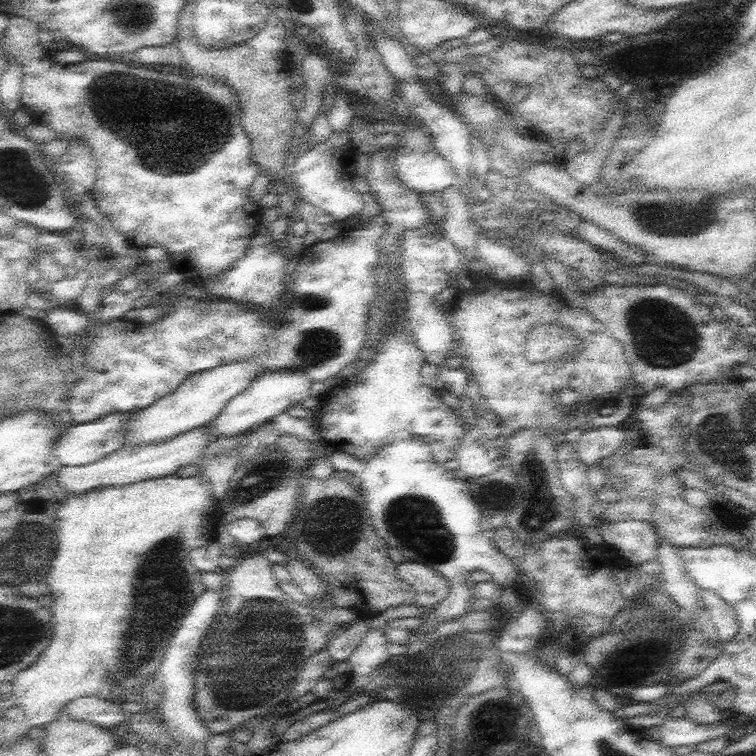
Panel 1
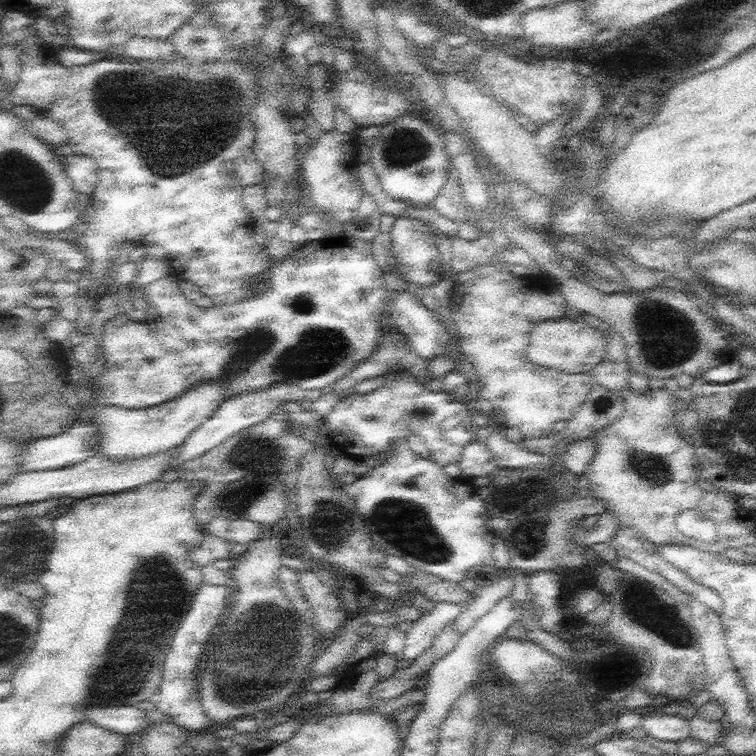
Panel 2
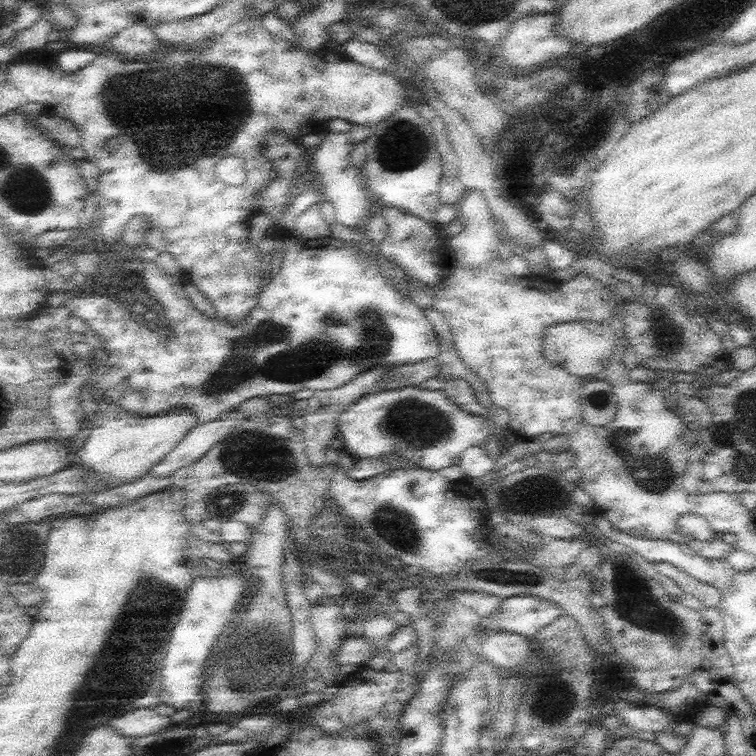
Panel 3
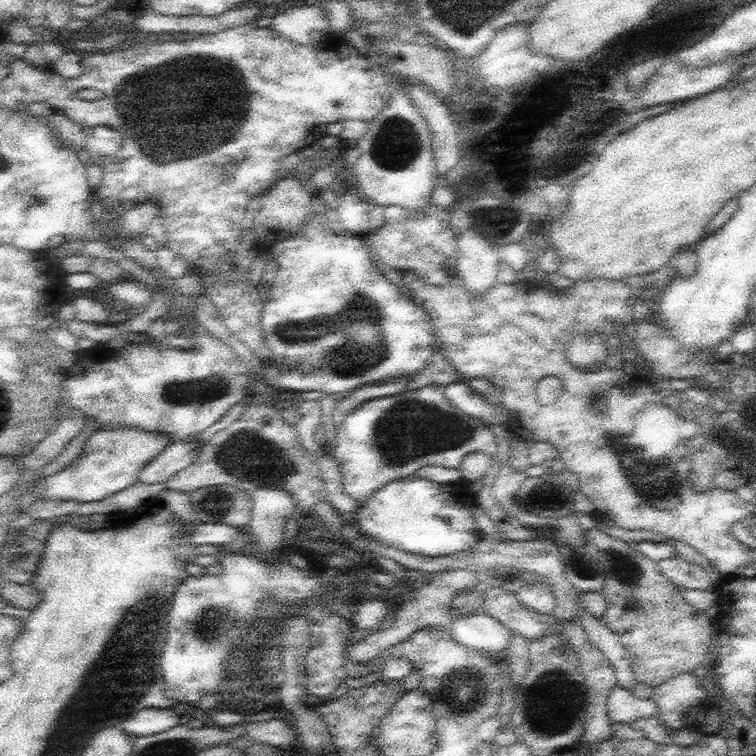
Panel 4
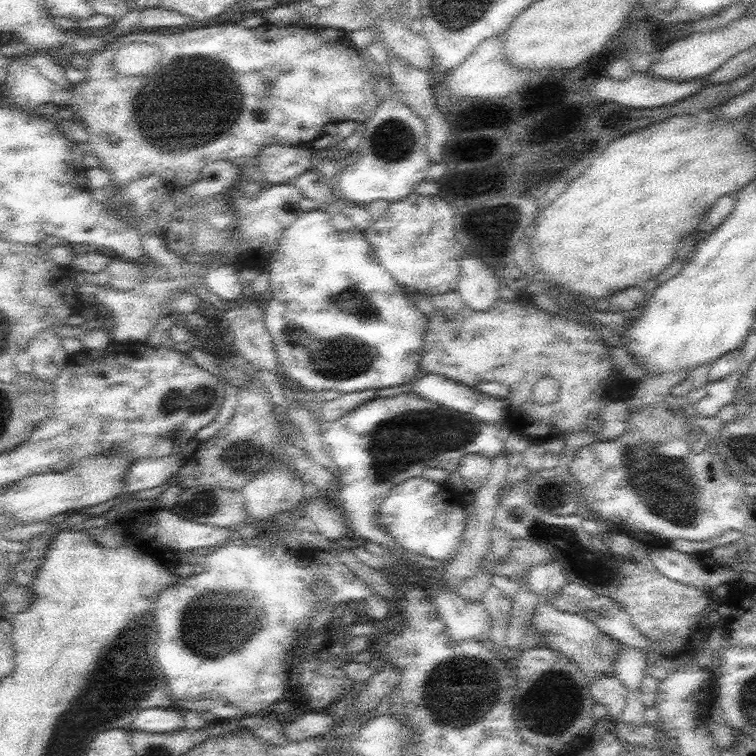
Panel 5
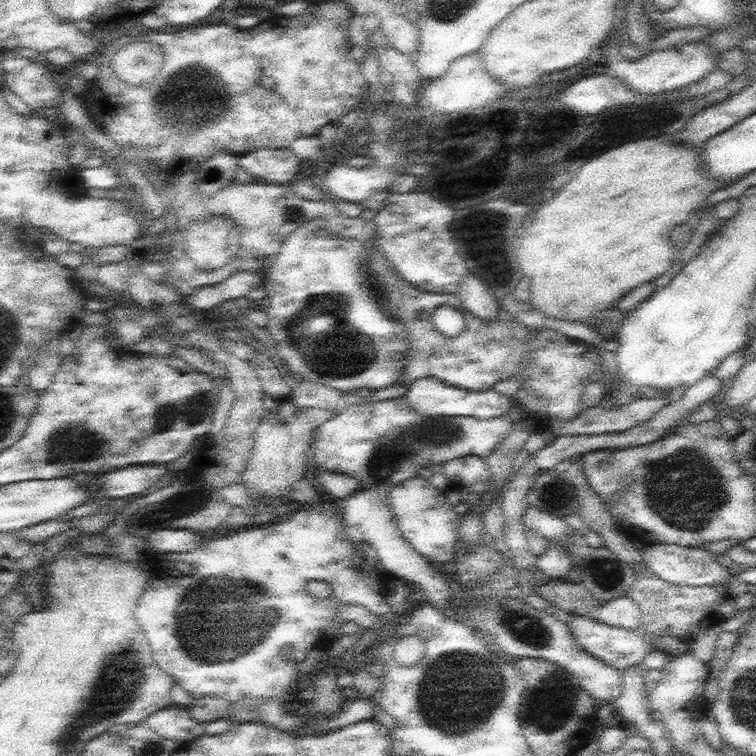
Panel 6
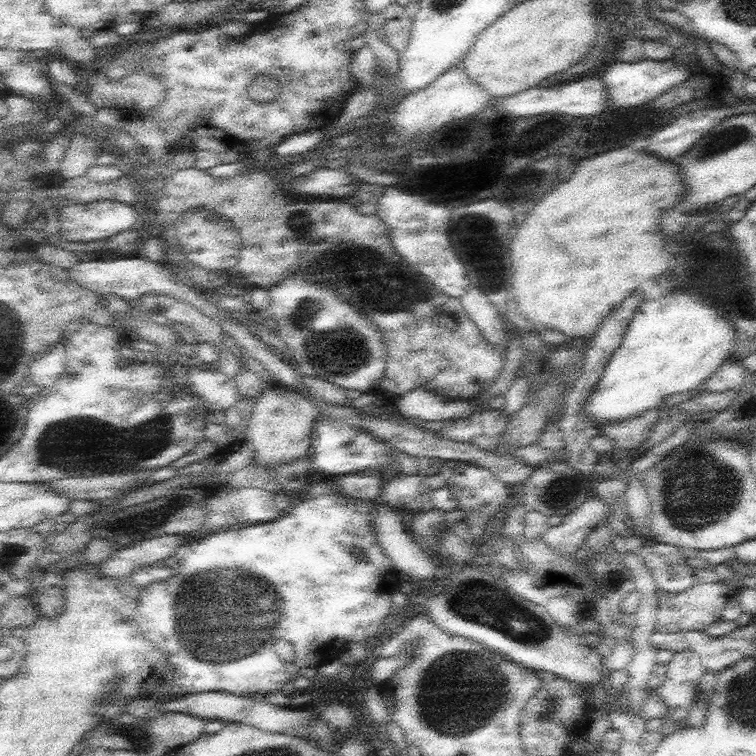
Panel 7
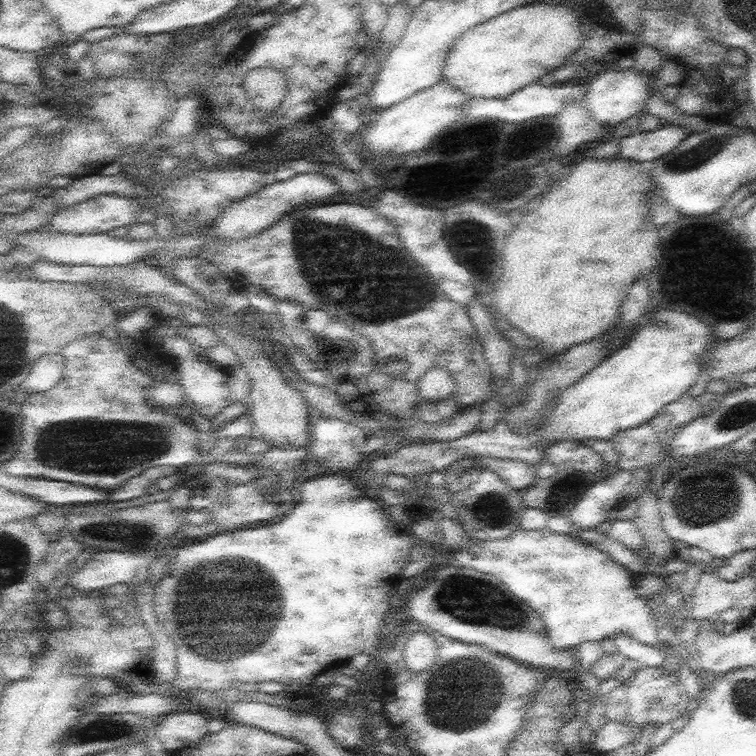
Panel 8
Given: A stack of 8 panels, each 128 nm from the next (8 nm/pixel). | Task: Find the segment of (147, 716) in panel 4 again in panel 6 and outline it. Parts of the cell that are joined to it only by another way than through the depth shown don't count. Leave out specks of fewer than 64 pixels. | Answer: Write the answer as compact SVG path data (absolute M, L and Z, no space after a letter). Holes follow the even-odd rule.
M170 706L148 716L146 723L166 740L187 744L206 734L204 723L197 722L184 706Z

